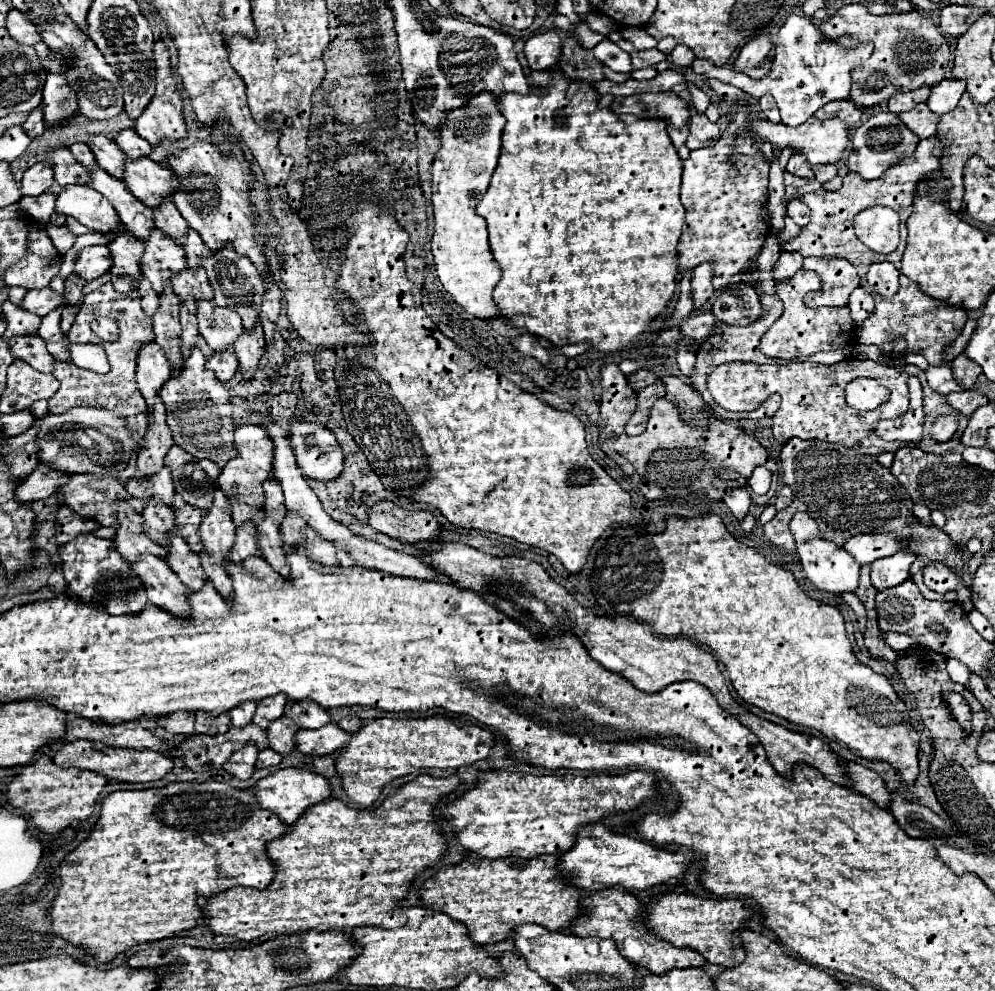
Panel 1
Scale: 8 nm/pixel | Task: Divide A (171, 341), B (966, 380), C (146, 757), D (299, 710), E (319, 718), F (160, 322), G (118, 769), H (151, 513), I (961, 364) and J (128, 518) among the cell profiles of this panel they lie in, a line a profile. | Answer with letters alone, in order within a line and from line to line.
A F
B I
C G
D E
H
J

